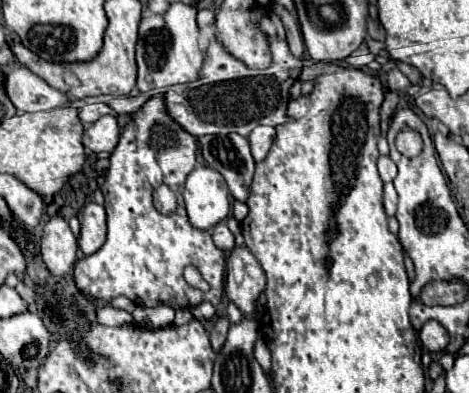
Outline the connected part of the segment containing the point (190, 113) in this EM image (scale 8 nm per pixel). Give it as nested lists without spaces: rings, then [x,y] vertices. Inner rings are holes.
[[[216,37],[210,39],[208,57],[204,61],[200,79],[186,85],[172,85],[162,89],[164,91],[164,105],[166,111],[186,133],[200,137],[200,135],[226,135],[226,133],[240,133],[244,137],[258,125],[280,125],[286,123],[286,107],[288,107],[288,91],[298,77],[302,61],[296,59],[286,41],[276,37],[268,37],[272,63],[268,69],[250,69],[236,57],[232,57]],[[240,71],[258,71],[252,77],[240,77]]]

